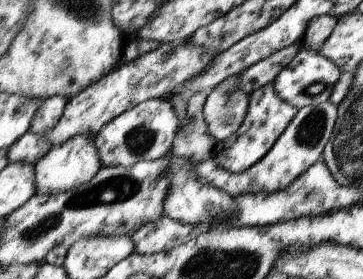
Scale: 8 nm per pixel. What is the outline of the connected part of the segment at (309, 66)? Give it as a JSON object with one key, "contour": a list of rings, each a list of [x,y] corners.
{"contour":[[[301,48],[296,57],[280,71],[272,84],[274,84],[276,93],[294,107],[317,106],[328,101],[341,73],[342,69],[326,56],[310,49]]]}

